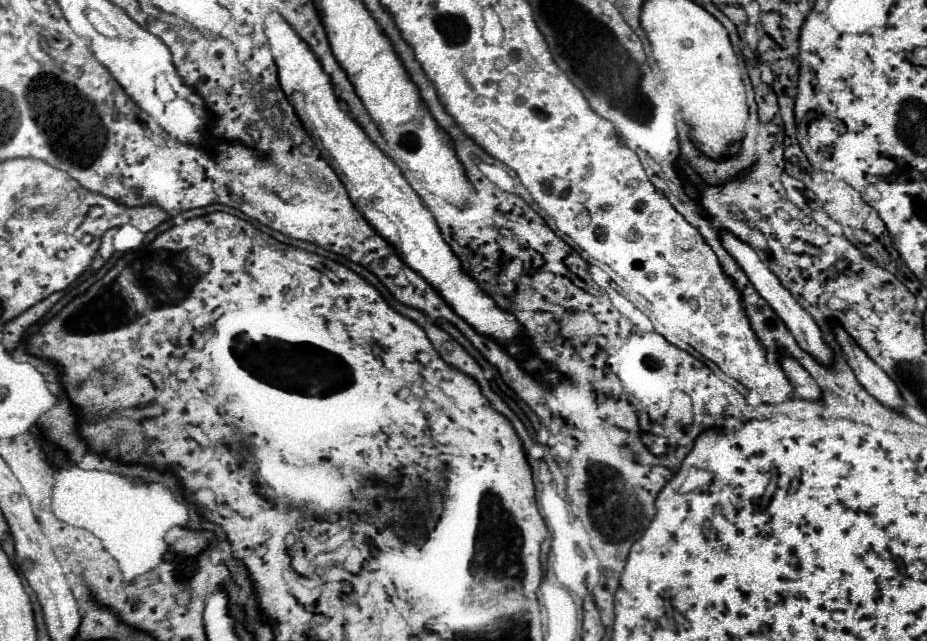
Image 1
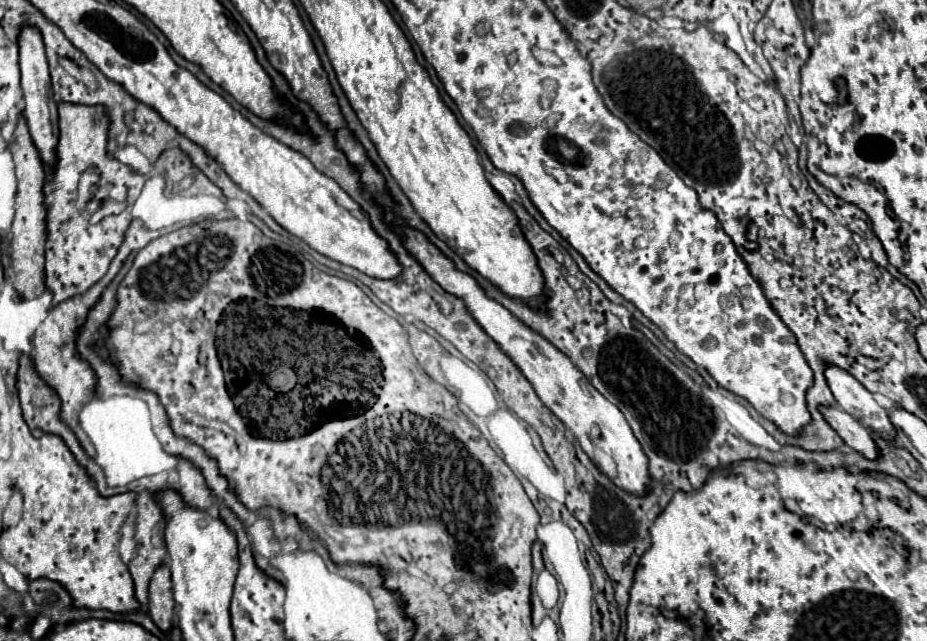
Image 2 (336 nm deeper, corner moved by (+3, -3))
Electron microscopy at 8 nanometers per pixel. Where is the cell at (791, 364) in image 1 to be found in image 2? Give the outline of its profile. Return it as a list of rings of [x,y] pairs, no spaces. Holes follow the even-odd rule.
[[[821,408],[823,416],[829,416],[829,424],[833,428],[839,428],[839,436],[845,440],[845,444],[849,448],[853,448],[855,452],[859,452],[861,456],[875,460],[881,456],[871,432],[867,428],[863,428],[861,424],[857,424],[857,420],[853,420],[853,416],[849,416],[847,412],[839,410],[839,408]]]

